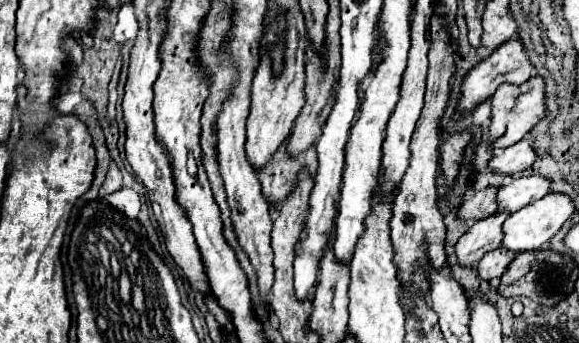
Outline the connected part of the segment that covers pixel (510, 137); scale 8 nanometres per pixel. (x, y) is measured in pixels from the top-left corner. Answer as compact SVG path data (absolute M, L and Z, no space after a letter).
M541 75L531 77L523 85L503 83L497 87L497 93L493 93L493 113L491 113L491 147L493 149L505 149L517 141L521 141L543 117L547 117L547 105L545 105L545 81Z

